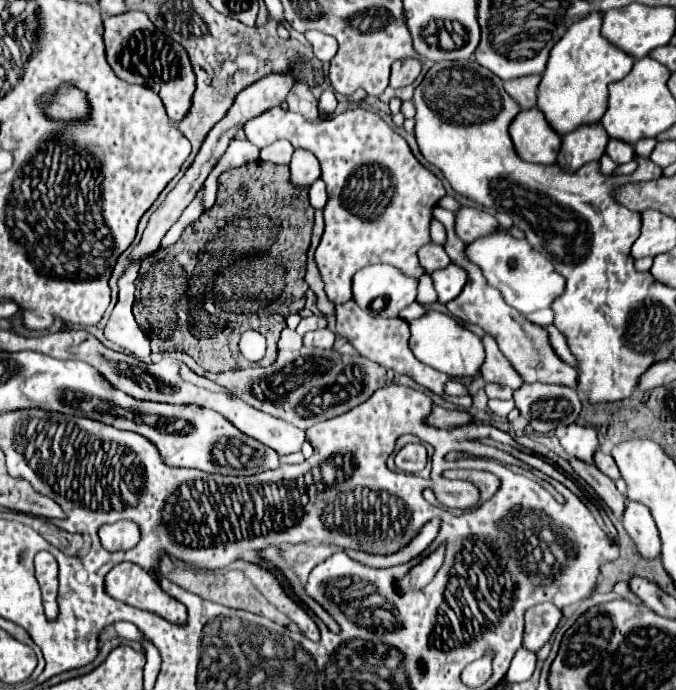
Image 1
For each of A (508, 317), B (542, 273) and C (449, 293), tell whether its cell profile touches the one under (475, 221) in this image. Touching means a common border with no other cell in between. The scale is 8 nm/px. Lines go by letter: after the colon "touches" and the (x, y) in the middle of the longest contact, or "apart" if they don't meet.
A: touches (454, 231)
B: touches (483, 236)
C: apart

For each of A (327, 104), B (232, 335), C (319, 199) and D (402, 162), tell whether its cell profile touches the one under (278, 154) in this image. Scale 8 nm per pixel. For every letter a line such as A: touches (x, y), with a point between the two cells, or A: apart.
A: apart
B: touches (272, 162)
C: apart
D: touches (280, 139)

